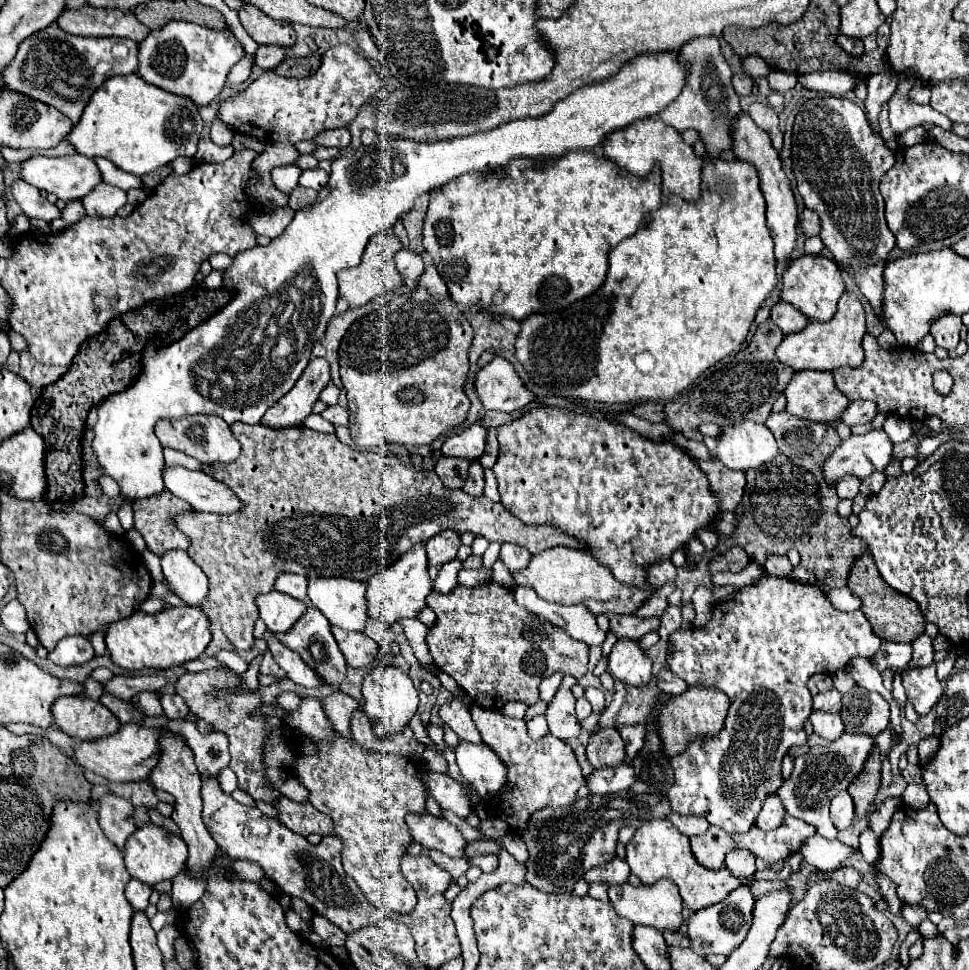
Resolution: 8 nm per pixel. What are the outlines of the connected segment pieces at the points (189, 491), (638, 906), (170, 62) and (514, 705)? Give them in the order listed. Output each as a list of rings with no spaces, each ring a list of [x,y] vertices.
[[[165,466],[163,468],[165,488],[185,500],[197,512],[215,512],[215,514],[231,514],[241,510],[241,502],[233,492],[209,478],[203,472],[187,470],[183,466]]]
[[[659,880],[653,886],[631,886],[631,884],[621,884],[621,886],[609,886],[609,900],[615,908],[615,912],[621,918],[631,920],[633,924],[641,924],[641,926],[653,926],[657,930],[671,930],[677,932],[679,926],[683,924],[683,900],[679,896],[679,888],[677,884],[673,884],[671,880]]]
[[[173,20],[163,28],[153,30],[139,44],[139,68],[141,78],[169,94],[185,96],[197,106],[209,106],[223,90],[225,78],[233,64],[243,58],[243,48],[231,30],[217,32],[193,22]]]
[[[507,702],[503,706],[503,714],[509,716],[509,718],[523,718],[525,712],[527,712],[527,704],[521,704],[521,702]]]

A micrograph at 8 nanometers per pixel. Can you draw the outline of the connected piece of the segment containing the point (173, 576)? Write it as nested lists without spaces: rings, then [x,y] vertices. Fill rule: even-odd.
[[[165,552],[161,556],[161,570],[165,584],[175,596],[179,596],[189,606],[201,608],[207,596],[207,576],[187,556],[187,552]]]

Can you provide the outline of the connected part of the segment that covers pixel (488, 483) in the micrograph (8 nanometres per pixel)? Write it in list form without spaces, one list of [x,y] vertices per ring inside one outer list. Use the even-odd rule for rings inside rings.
[[[485,470],[485,496],[491,500],[499,500],[499,492],[497,492],[497,478],[491,470]]]

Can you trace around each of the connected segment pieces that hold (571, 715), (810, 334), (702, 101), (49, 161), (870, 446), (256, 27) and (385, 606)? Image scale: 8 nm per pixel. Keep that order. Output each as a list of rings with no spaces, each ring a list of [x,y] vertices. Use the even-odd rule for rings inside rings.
[[[565,676],[545,714],[551,734],[561,740],[575,740],[581,732],[579,720],[575,716],[575,698],[571,694],[571,688],[576,684],[577,680],[573,676]]]
[[[845,292],[839,298],[835,318],[829,322],[809,322],[809,326],[797,334],[789,334],[777,346],[777,358],[793,370],[835,370],[841,366],[861,366],[863,348],[861,336],[865,334],[865,312],[861,302]]]
[[[709,36],[709,38],[695,38],[689,44],[685,44],[681,48],[681,60],[691,60],[691,74],[687,78],[685,88],[681,90],[681,94],[677,96],[677,100],[673,100],[673,104],[669,104],[669,108],[665,108],[659,116],[665,124],[677,128],[679,132],[693,128],[699,132],[701,142],[707,148],[707,160],[709,162],[717,162],[719,154],[723,150],[731,150],[733,148],[733,126],[737,116],[741,114],[741,104],[739,104],[739,96],[733,92],[733,84],[731,84],[731,68],[727,64],[727,60],[721,54],[721,46],[719,46],[719,38]]]
[[[35,154],[35,156],[31,156],[31,158],[21,162],[19,176],[27,184],[31,184],[31,186],[35,186],[39,190],[45,190],[49,194],[55,194],[59,200],[65,200],[65,202],[83,198],[85,194],[89,194],[95,188],[95,184],[101,182],[101,176],[99,176],[95,160],[91,160],[87,156],[81,156],[81,154],[63,156],[63,158],[51,158],[51,156]]]
[[[871,430],[865,436],[849,436],[839,444],[839,448],[835,448],[835,452],[823,464],[823,478],[829,486],[837,484],[843,476],[855,476],[863,480],[873,472],[881,472],[891,462],[891,454],[893,454],[893,442],[883,430]]]
[[[245,4],[239,10],[239,20],[257,44],[275,44],[275,46],[293,46],[295,44],[295,32],[289,22],[273,20],[273,18],[261,14],[261,10],[255,6]]]
[[[417,544],[417,548],[409,548],[409,552],[401,556],[401,560],[389,564],[389,568],[373,576],[373,580],[367,582],[369,616],[375,616],[385,624],[393,624],[399,618],[417,618],[417,612],[425,608],[425,598],[433,590],[427,566],[429,564],[427,564],[425,544]]]

